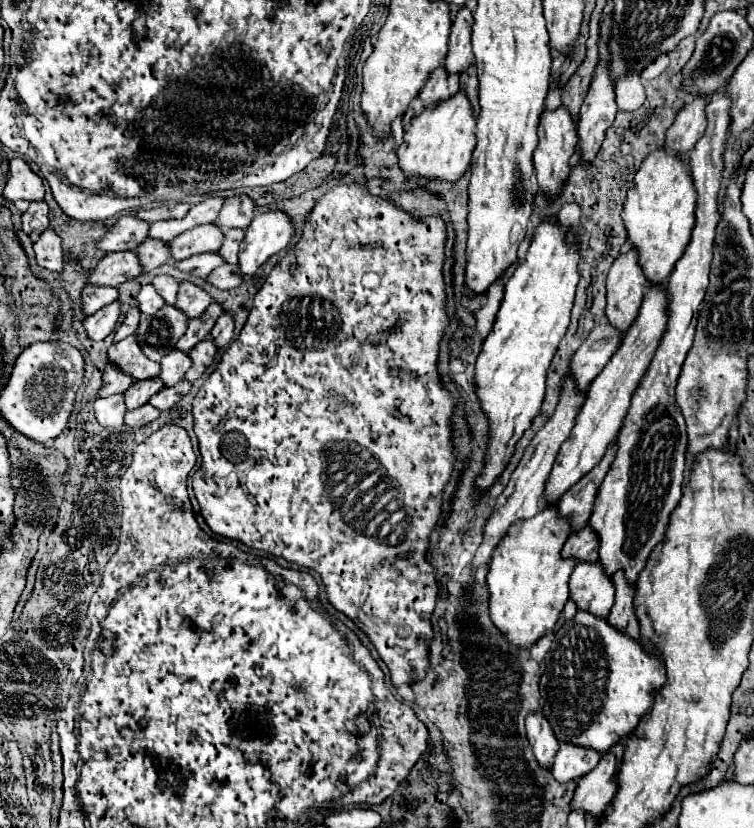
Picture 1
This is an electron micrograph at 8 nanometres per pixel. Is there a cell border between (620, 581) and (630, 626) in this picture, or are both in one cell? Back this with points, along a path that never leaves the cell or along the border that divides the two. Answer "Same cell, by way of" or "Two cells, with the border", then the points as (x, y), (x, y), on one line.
Same cell, by way of (632, 623)

